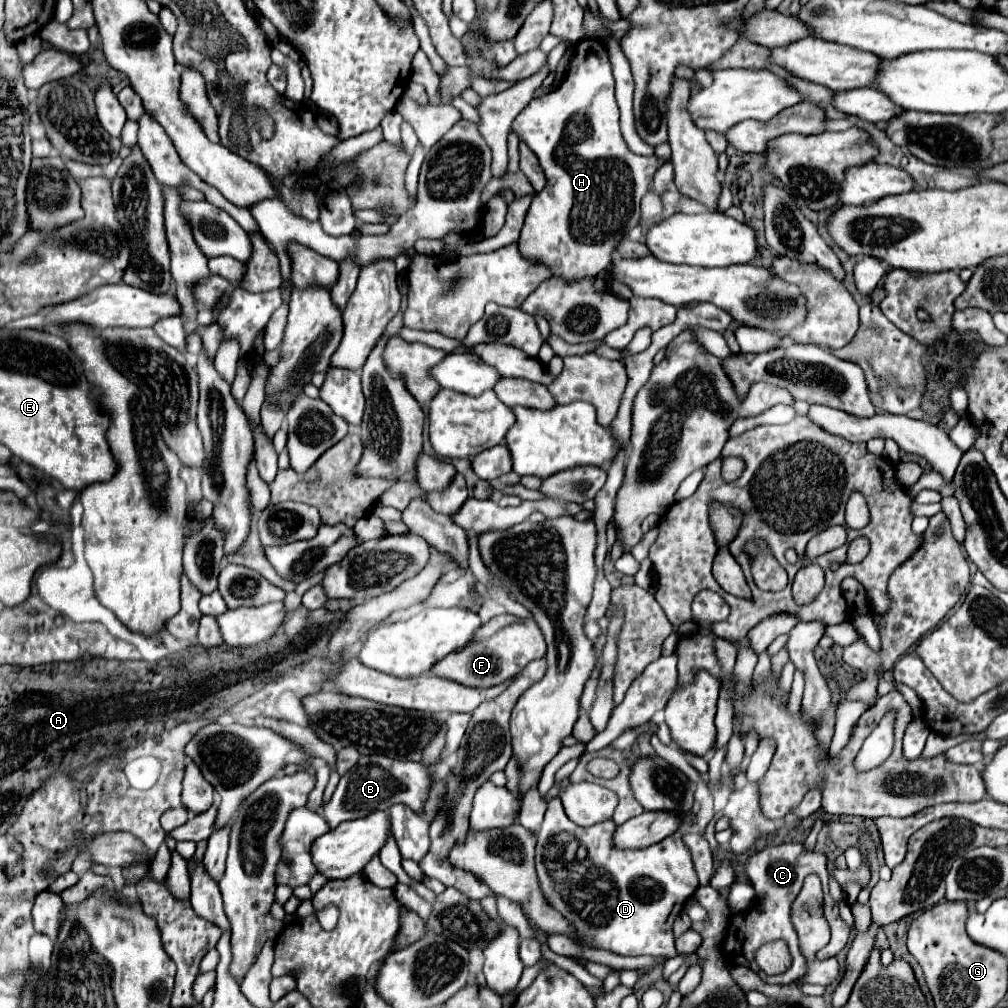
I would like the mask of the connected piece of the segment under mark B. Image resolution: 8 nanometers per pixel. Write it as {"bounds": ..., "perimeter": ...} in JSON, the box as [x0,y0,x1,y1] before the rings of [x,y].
{"bounds":[323,754,429,828],"perimeter":[[[385,754],[361,756],[359,762],[345,776],[341,776],[341,782],[337,784],[331,802],[323,804],[323,816],[331,828],[337,828],[341,822],[365,818],[371,812],[389,810],[389,802],[403,802],[419,814],[421,806],[427,800],[427,794],[429,770],[425,770],[421,762],[385,758]]]}

